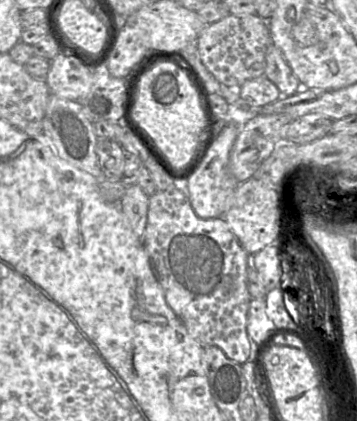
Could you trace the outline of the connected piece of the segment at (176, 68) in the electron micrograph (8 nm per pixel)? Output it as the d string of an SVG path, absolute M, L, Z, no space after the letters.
M171 60L157 63L142 76L131 115L175 168L193 162L210 125L209 110L199 85L186 67Z

